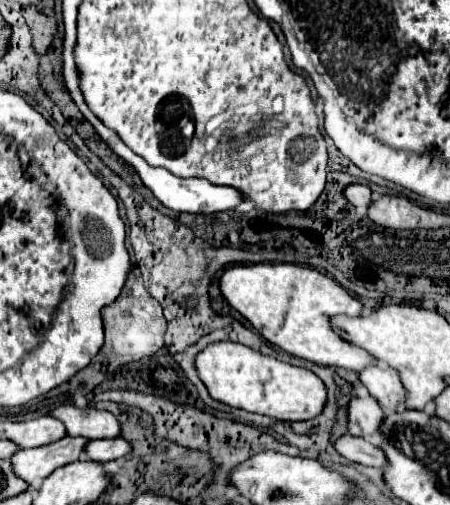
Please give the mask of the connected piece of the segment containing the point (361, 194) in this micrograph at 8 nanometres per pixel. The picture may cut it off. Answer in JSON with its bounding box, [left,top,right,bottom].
[345,184,373,210]

